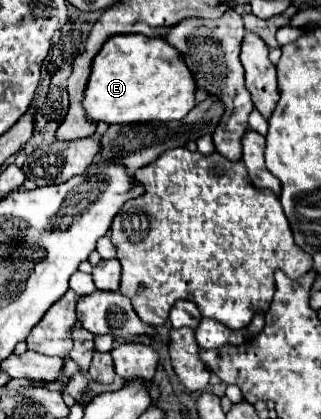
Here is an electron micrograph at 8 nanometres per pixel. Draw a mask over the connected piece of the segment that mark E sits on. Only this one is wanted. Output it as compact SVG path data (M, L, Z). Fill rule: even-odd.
M118 35L108 39L94 57L92 75L84 95L84 107L90 119L106 123L146 123L174 121L188 115L196 105L196 85L192 71L182 55L160 37Z

